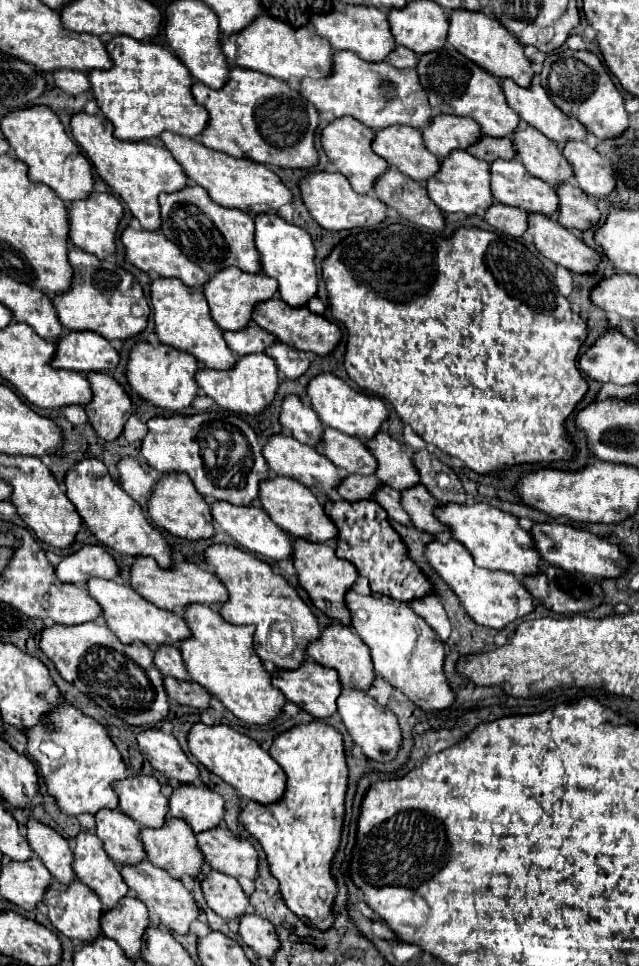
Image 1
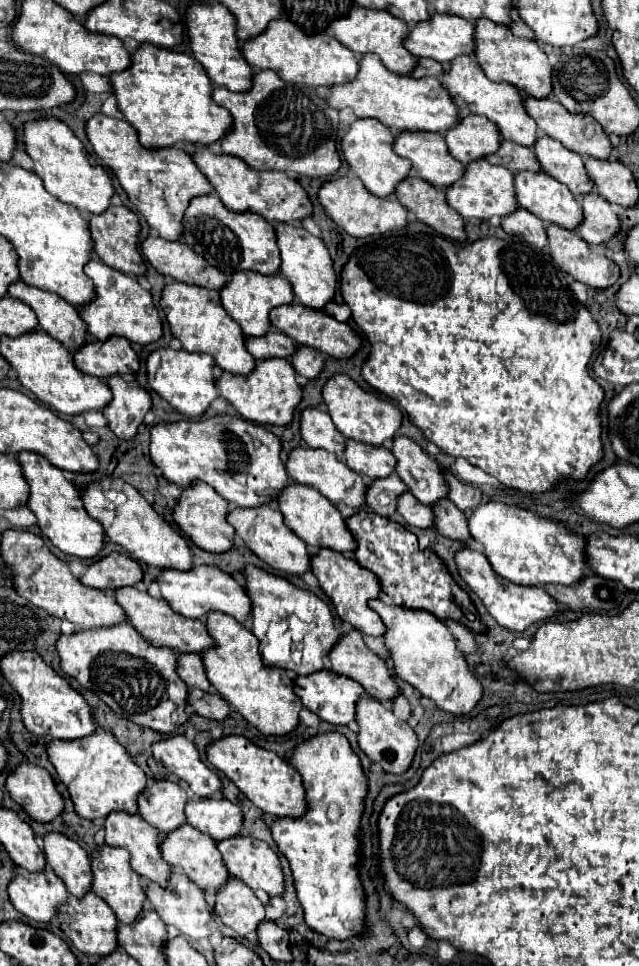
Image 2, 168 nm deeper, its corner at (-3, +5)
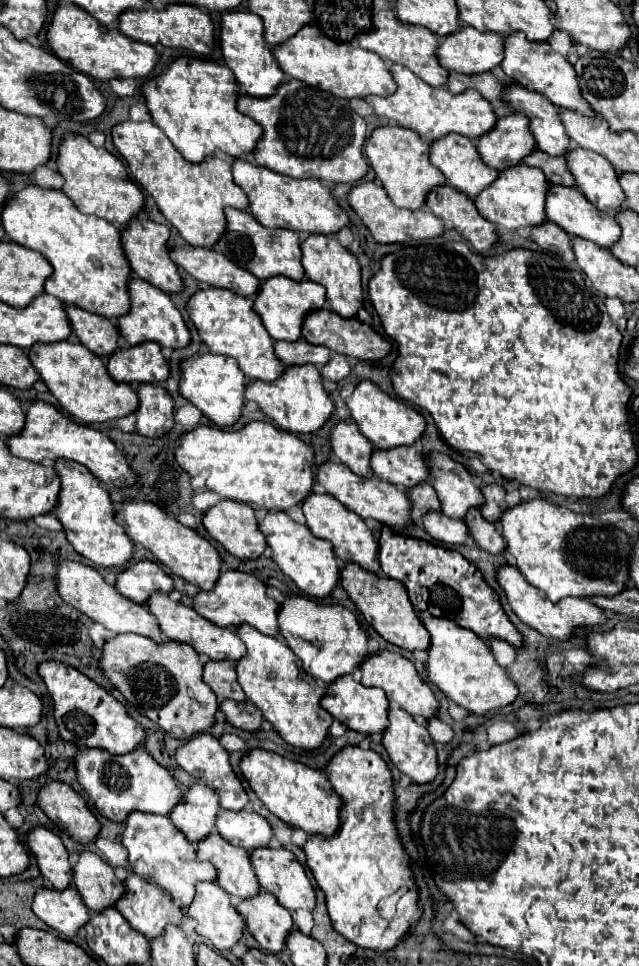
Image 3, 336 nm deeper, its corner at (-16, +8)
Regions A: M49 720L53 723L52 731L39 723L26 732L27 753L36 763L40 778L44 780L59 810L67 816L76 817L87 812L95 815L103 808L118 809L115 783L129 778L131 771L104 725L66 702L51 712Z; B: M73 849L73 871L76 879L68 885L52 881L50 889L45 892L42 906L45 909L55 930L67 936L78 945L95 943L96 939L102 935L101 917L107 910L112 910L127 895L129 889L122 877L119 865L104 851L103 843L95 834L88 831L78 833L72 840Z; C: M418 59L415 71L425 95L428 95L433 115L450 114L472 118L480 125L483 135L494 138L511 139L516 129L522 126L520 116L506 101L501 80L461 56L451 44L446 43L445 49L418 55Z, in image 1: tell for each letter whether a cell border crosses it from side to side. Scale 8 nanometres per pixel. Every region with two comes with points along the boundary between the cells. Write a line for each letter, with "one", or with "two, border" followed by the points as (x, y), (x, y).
A: one
B: two, border (76, 879), (83, 882), (95, 894), (105, 910)
C: one

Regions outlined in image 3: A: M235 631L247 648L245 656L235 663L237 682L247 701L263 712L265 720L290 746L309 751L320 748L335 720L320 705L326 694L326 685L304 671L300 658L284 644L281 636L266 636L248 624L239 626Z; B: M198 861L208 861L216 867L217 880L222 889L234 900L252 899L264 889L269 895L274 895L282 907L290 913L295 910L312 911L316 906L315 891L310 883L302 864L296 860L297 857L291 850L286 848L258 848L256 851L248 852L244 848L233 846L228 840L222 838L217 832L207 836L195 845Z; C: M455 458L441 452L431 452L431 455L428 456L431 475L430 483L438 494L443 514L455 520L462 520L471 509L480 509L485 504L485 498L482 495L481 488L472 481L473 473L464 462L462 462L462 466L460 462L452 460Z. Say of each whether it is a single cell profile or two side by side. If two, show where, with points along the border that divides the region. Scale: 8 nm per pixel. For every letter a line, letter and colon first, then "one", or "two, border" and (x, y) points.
A: one
B: two, border (251, 853), (251, 866), (261, 888)
C: one

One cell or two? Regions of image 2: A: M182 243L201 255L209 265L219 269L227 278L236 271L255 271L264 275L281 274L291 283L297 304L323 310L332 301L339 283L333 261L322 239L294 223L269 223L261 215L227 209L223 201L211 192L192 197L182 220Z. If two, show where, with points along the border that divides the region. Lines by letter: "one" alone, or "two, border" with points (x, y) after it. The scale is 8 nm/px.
A: two, border (275, 225), (273, 229), (279, 252), (278, 273)

